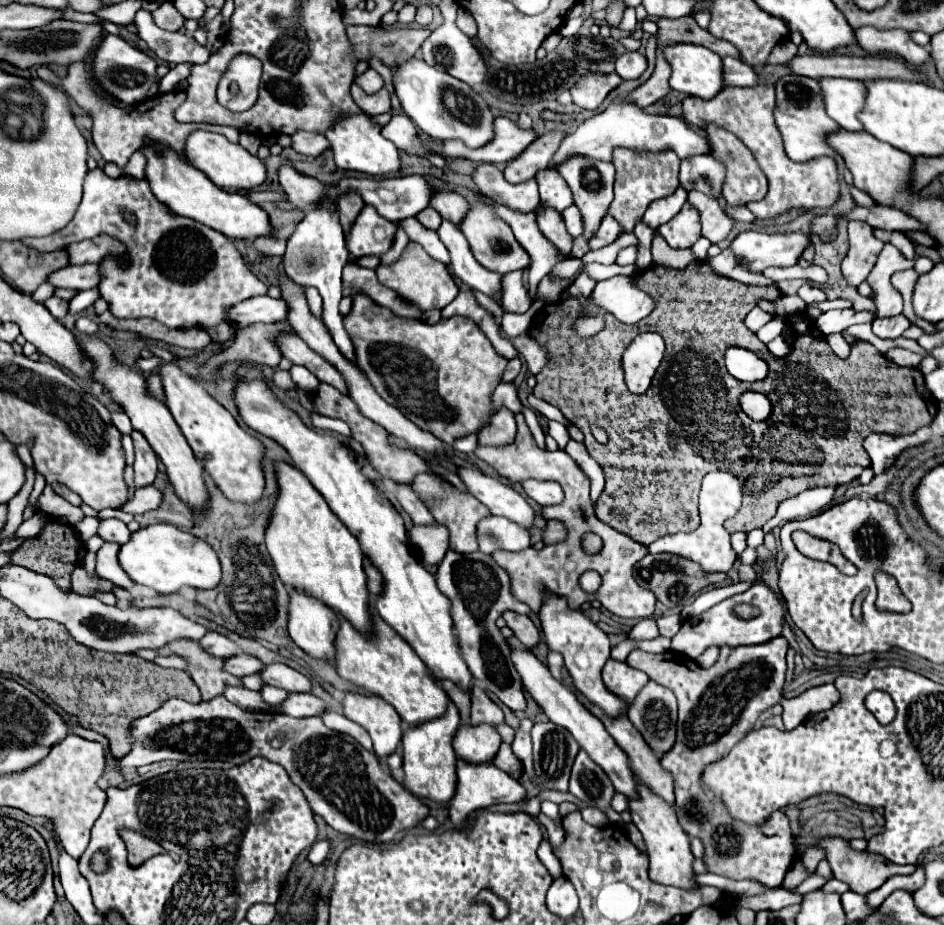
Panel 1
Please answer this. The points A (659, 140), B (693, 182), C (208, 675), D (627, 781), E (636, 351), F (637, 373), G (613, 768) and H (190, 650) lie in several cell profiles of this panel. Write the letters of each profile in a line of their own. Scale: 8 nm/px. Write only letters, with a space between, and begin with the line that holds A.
A
B
C H
D G
E F

